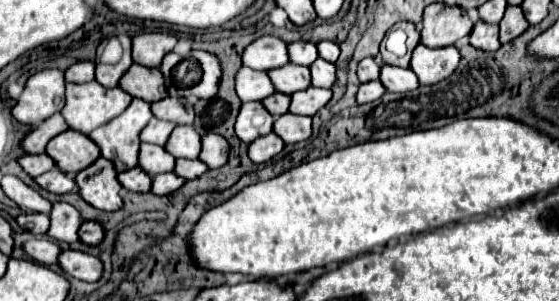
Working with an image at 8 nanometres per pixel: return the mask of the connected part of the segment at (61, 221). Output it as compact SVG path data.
M53 203L51 209L51 229L47 231L49 237L65 243L79 241L79 227L83 223L81 213L69 203Z

